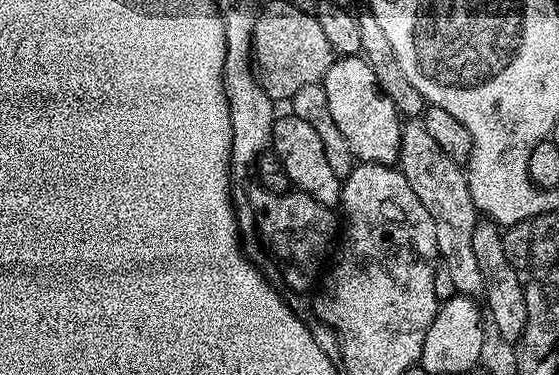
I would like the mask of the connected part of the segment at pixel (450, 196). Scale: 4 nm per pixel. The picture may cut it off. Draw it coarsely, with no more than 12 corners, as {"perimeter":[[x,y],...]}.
{"perimeter":[[418,120],[397,168],[437,231],[456,294],[483,291],[467,174]]}

